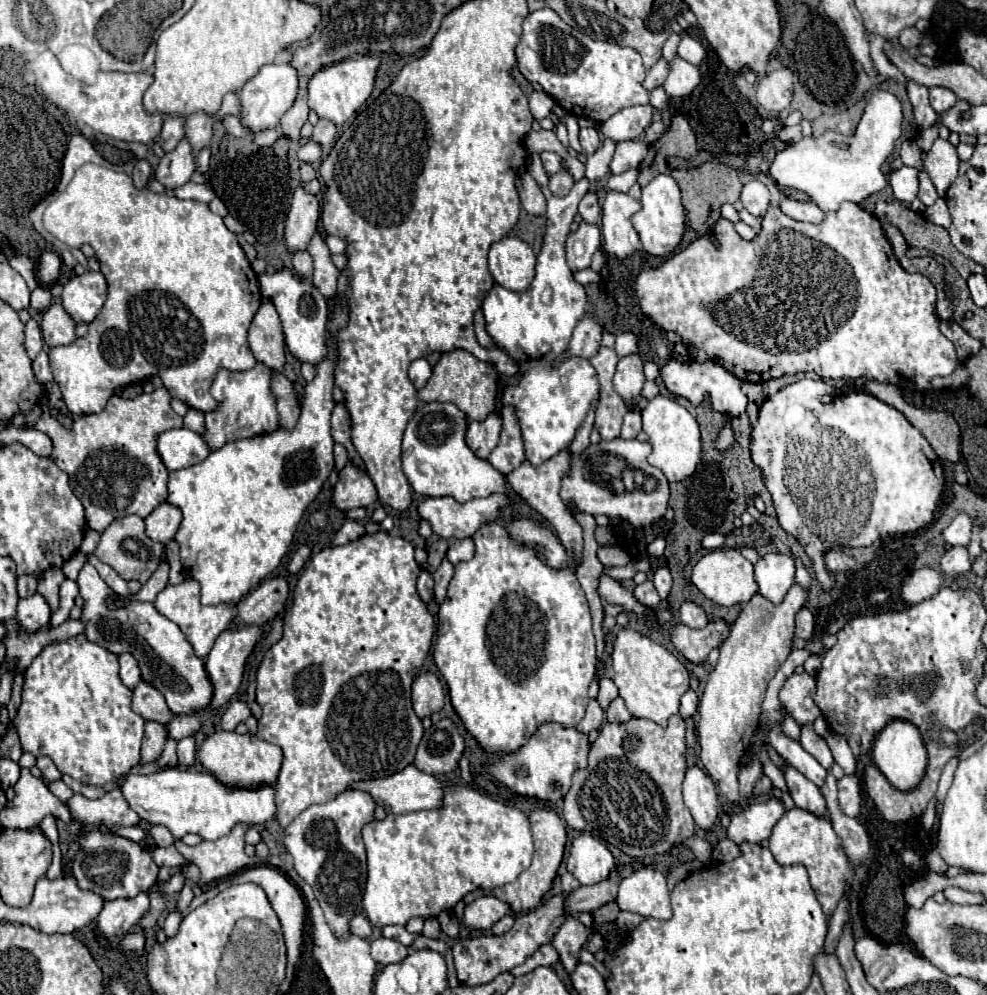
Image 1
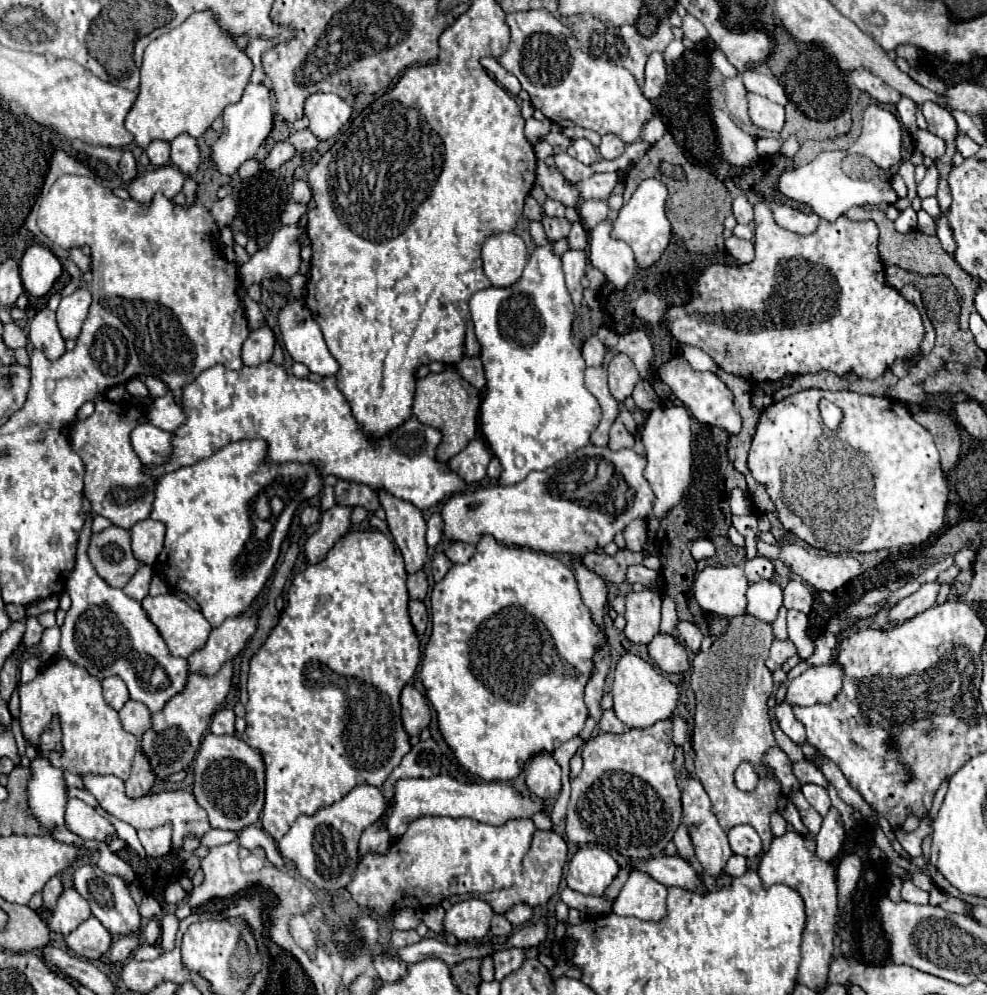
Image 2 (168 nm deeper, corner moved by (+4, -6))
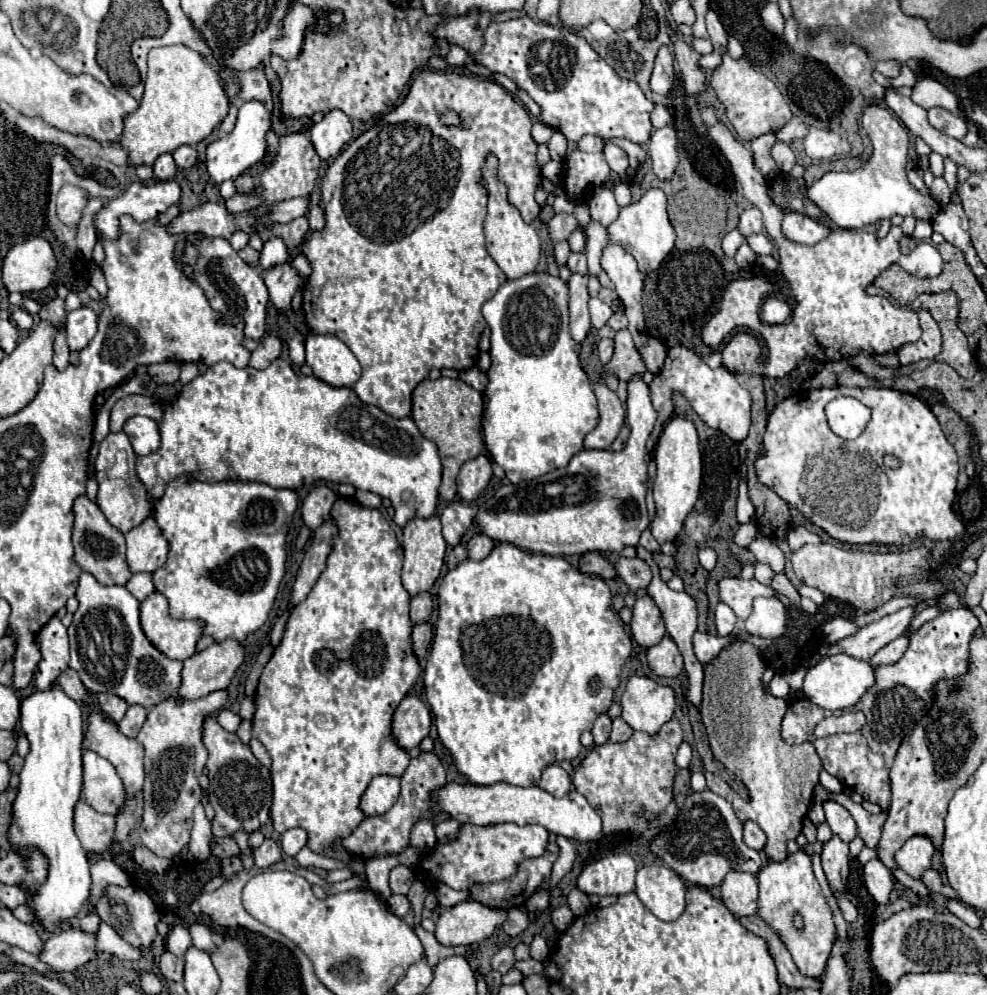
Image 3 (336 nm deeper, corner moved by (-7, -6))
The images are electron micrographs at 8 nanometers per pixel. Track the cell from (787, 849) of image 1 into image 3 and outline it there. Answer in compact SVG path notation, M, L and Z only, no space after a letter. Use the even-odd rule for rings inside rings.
M798 851L790 855L782 863L768 863L758 873L758 915L760 919L770 925L786 949L790 951L796 967L806 977L822 977L826 961L832 951L832 943L836 937L836 925L832 921L832 913L826 905L826 899L820 891L820 885L814 877L812 861L806 853ZM796 913L802 917L802 929L794 927Z

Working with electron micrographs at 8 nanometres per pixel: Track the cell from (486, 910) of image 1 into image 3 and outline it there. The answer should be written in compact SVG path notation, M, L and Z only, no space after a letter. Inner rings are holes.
M464 901L446 909L436 919L434 937L440 945L458 947L480 943L506 921L506 911L490 909L478 901Z

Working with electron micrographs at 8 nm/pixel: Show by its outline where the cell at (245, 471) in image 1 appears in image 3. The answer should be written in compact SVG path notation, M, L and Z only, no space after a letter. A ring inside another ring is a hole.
M186 477L172 481L164 497L154 503L152 515L170 545L168 561L152 573L156 591L168 599L170 617L202 621L202 635L214 637L216 643L226 639L242 643L250 633L256 633L266 623L284 577L286 531L296 507L296 491L272 489L264 483L186 483Z

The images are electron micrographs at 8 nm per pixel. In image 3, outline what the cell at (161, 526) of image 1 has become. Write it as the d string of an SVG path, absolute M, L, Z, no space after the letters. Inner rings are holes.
M146 517L126 533L126 561L132 573L154 573L168 557L168 541L154 517Z

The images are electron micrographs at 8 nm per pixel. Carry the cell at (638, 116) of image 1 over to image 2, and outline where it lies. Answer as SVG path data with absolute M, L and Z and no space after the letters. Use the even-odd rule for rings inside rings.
M607 133L601 137L601 143L599 143L599 153L601 157L605 159L617 159L625 149L625 143L615 135L615 133Z

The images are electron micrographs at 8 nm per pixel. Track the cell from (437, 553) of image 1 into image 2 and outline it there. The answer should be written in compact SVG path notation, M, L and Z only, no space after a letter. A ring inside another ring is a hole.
M417 571L417 573L409 573L407 577L407 589L409 589L409 597L411 599L425 599L427 595L427 575L425 571Z

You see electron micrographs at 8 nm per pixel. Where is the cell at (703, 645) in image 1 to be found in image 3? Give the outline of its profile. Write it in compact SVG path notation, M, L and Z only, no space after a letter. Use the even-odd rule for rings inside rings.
M664 637L660 643L648 647L646 661L650 671L660 677L676 677L684 671L682 655L670 637Z

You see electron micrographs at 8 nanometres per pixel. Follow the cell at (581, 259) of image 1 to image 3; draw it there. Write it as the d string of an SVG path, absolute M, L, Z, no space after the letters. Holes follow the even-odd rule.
M572 275L570 277L570 335L580 347L590 331L590 315L588 315L588 291L586 291L586 275Z

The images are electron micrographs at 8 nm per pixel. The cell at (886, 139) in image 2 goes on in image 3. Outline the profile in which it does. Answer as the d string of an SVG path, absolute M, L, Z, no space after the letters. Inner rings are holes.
M870 105L864 111L862 121L874 145L870 161L854 173L836 173L836 171L826 173L808 189L808 197L840 229L864 229L880 223L882 219L892 219L894 215L900 217L912 215L916 217L916 221L924 219L932 221L936 213L940 213L940 203L932 195L924 195L922 191L912 187L904 171L908 153L908 133L904 125L884 105Z

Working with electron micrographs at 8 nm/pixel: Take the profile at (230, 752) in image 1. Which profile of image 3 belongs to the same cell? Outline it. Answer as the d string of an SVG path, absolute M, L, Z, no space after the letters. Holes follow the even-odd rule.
M206 717L202 743L208 749L208 801L216 809L216 819L212 821L212 833L216 837L230 837L234 831L244 829L252 833L260 829L268 821L268 813L272 807L272 783L270 771L258 765L250 747L242 745L236 733L230 733L218 725L214 717Z

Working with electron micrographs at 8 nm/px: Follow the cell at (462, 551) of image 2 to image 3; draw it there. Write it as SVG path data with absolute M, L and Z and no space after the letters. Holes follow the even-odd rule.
M480 533L480 535L474 535L470 541L468 541L468 557L470 559L484 559L492 549L494 549L494 541L488 537L488 535L484 535L484 533Z

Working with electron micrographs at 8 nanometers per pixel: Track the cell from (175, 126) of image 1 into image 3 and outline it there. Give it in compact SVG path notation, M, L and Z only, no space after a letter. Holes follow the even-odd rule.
M170 153L160 155L152 169L154 169L154 179L158 179L158 181L170 181L176 175L176 163Z

